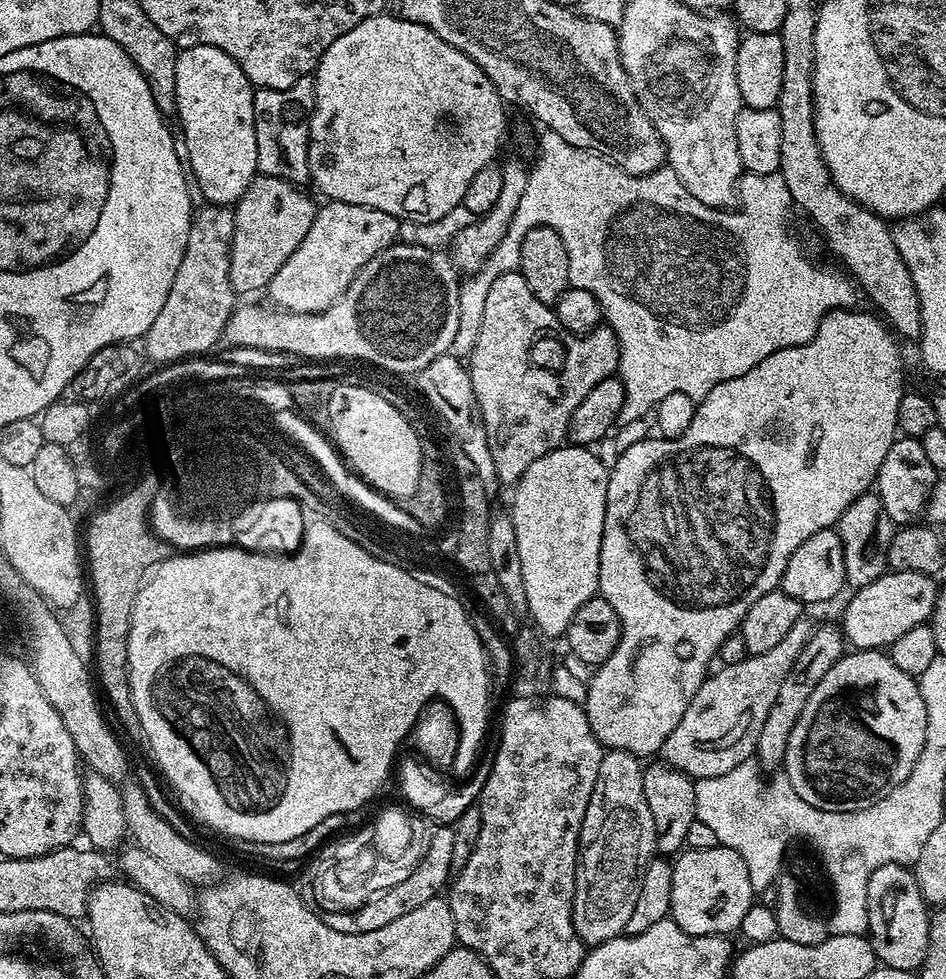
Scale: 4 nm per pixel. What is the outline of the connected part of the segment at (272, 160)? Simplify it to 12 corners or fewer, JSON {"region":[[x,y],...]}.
{"region":[[316,81],[256,88],[254,130],[263,175],[309,183]]}

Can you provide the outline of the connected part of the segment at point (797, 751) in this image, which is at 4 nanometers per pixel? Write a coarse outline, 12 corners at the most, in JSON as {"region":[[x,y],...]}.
{"region":[[852,650],[814,686],[782,772],[857,812],[926,742],[917,677]]}

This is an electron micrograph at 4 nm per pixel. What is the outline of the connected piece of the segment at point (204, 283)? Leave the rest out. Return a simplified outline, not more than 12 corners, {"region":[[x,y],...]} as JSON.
{"region":[[233,209],[192,213],[142,337],[156,366],[211,353],[238,304]]}

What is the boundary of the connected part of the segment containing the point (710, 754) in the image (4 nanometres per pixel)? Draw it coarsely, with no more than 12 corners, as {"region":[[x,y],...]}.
{"region":[[801,618],[766,654],[717,667],[659,759],[693,781],[756,754],[782,678],[810,642]]}

